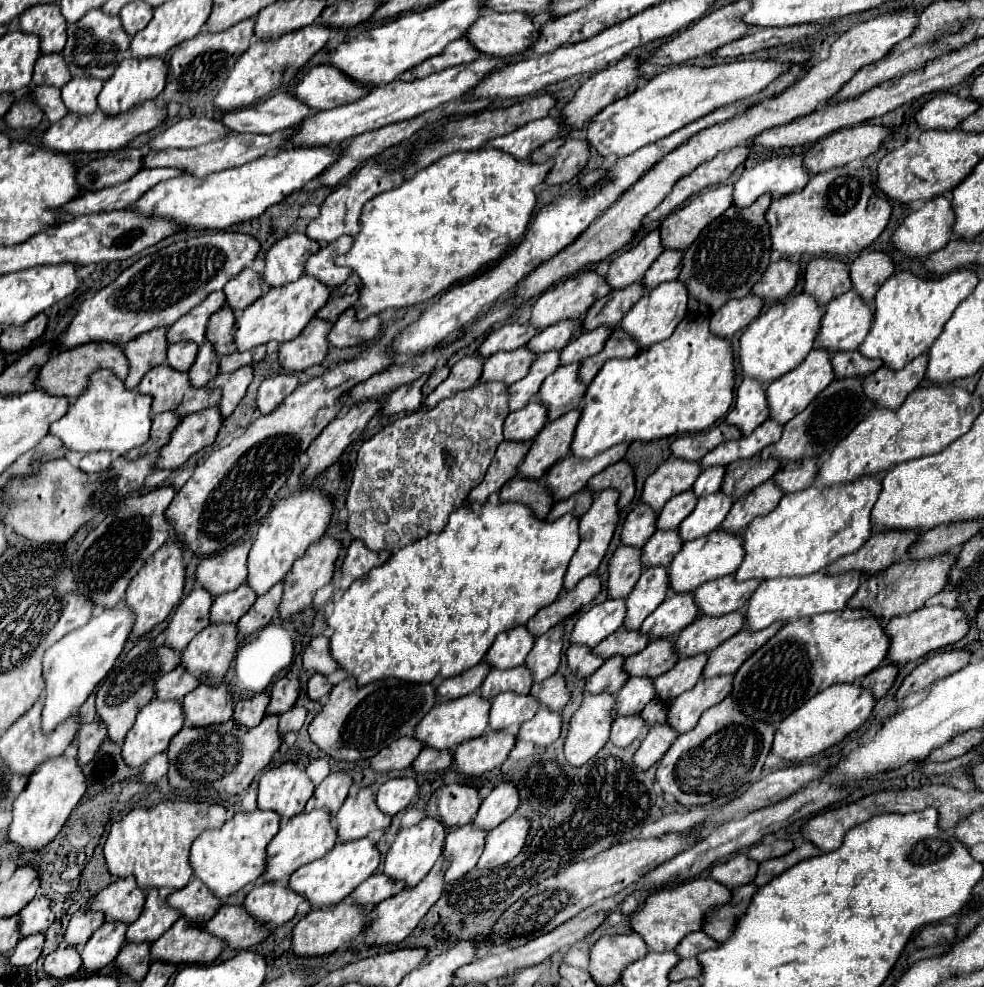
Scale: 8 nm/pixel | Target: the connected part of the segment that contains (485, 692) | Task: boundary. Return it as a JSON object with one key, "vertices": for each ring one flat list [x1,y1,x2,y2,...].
{"vertices":[[525,664,509,668,509,670,495,670,493,668,489,672,487,680,481,684,481,696,491,700,497,694,507,692,507,690,515,690,519,694,529,694,531,686,533,686,533,678,531,678,531,672,527,670]]}

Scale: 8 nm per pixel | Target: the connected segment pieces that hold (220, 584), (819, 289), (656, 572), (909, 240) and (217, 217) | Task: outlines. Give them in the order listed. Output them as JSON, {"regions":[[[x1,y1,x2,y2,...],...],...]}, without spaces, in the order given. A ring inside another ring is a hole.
{"regions":[[[251,540,233,544,221,554,201,560,197,568,197,586,203,586,213,596,237,590,247,580,247,556]],[[813,258,805,270,805,292,815,296,819,306,827,306,835,296,853,288,849,266,835,258]],[[651,566,645,568,635,590,627,596,627,618,625,628,637,630,641,628,643,620,669,596,671,586,667,578,665,566]],[[937,196,905,218,893,234,893,244,907,256,927,256,951,240,953,224,955,212,951,200]],[[295,146,291,150,265,154,263,158,257,158,249,164,219,170,203,178,183,174,179,178,161,182,155,186,155,190,143,194,143,198,139,198,133,208,143,214,161,214,163,218,173,218,179,224,195,230,223,230,231,224,261,216,273,204,281,202,295,190,301,190,307,182,337,162,339,152,341,146]]]}

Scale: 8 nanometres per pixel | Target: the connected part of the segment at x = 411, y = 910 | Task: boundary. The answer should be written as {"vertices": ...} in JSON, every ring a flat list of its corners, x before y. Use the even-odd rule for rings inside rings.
{"vertices":[[441,856,439,862,431,868,431,872,413,888,405,888,399,894,387,898,385,902,377,904,373,912,369,912,369,928,363,932,367,944,399,944,403,942,413,928,419,924,419,920,429,912,429,908,441,898,443,886,445,886,445,870,449,866,449,858]]}

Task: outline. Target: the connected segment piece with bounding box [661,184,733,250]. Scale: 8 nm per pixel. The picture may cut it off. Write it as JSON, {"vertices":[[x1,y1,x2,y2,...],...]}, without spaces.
{"vertices":[[719,184,699,192,679,210,671,212,661,224,661,240,665,248,687,250,699,232,719,218,733,202,733,184]]}

